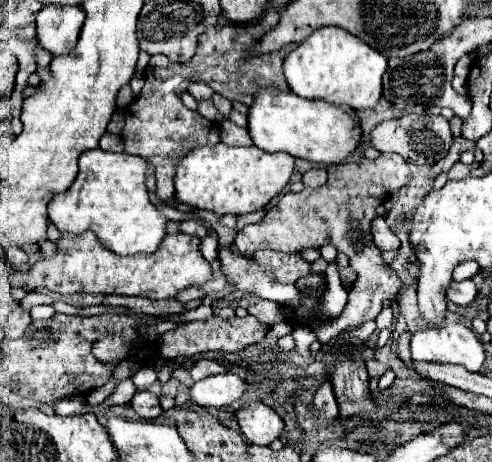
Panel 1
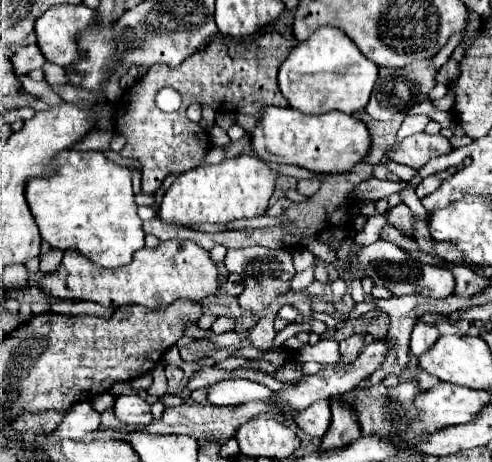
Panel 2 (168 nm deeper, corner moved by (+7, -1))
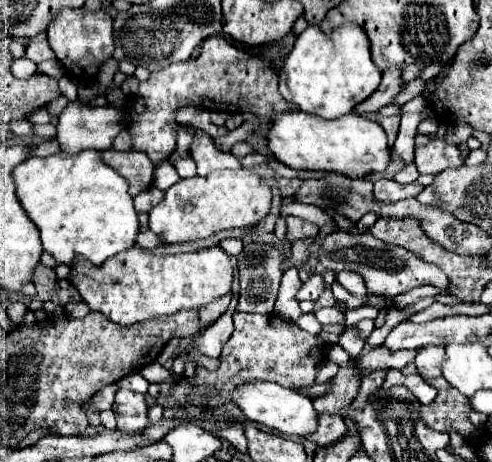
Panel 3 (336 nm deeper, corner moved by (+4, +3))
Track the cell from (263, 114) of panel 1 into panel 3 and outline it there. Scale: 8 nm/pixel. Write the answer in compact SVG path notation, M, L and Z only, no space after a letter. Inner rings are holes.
M300 110L282 112L272 118L266 140L270 152L282 164L296 170L326 170L350 178L362 178L370 172L384 170L390 162L390 148L384 130L376 122L356 112L344 114L334 120L324 120Z

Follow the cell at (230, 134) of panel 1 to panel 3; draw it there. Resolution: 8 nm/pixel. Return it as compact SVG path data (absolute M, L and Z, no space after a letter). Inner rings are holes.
M178 158L178 162L176 162L176 170L178 170L180 178L188 178L188 176L194 176L194 174L196 174L196 166L194 166L194 160L192 160L192 158Z

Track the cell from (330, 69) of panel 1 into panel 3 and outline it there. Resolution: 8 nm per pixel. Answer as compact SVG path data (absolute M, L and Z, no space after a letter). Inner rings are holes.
M344 24L330 34L308 26L296 40L280 70L280 94L300 110L322 118L338 118L352 112L380 84L380 70L370 58L370 44L364 30L356 24Z

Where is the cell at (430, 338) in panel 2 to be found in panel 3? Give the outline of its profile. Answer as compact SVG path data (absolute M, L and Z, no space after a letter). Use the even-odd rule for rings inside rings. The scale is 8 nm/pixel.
M424 346L416 354L416 368L422 378L436 378L440 376L440 364L444 362L444 346Z

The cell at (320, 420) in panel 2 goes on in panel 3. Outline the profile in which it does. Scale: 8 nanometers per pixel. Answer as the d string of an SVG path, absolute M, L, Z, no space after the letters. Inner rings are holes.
M320 414L318 428L308 436L308 440L316 442L318 446L328 446L340 440L346 434L346 424L338 414Z

